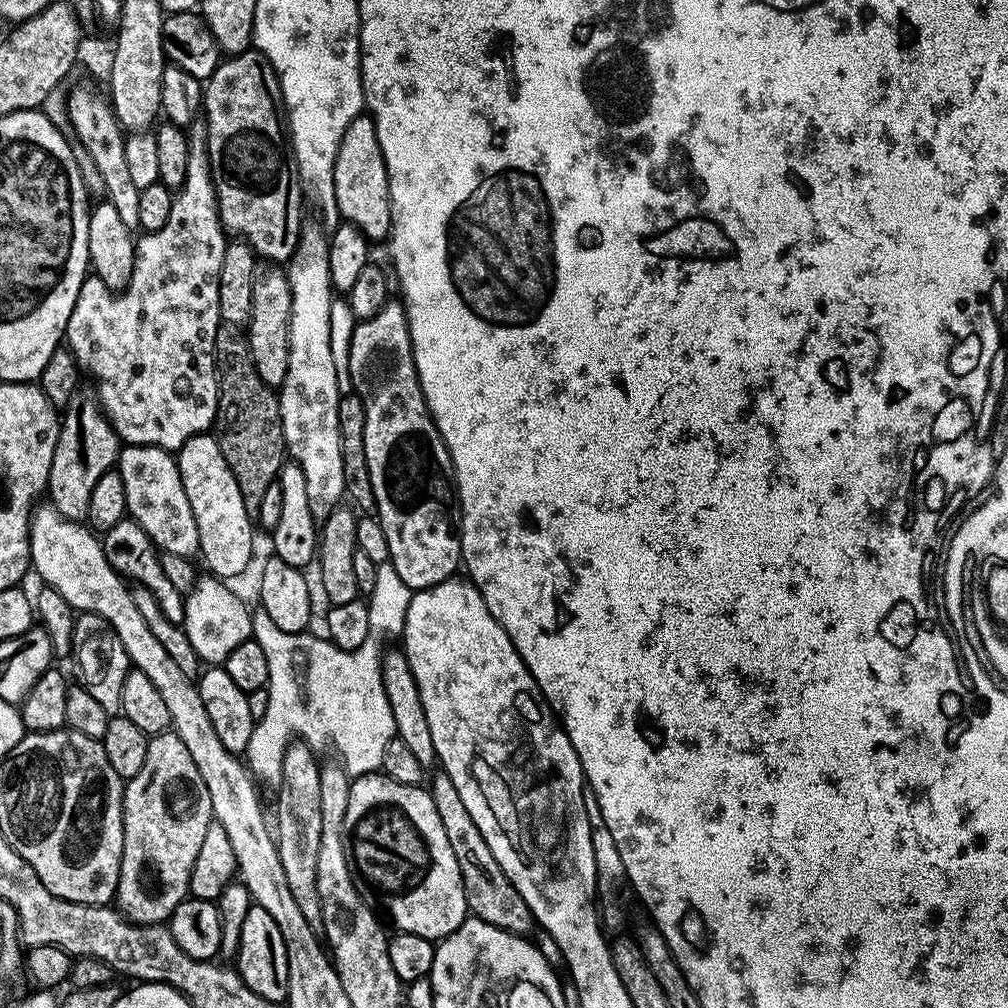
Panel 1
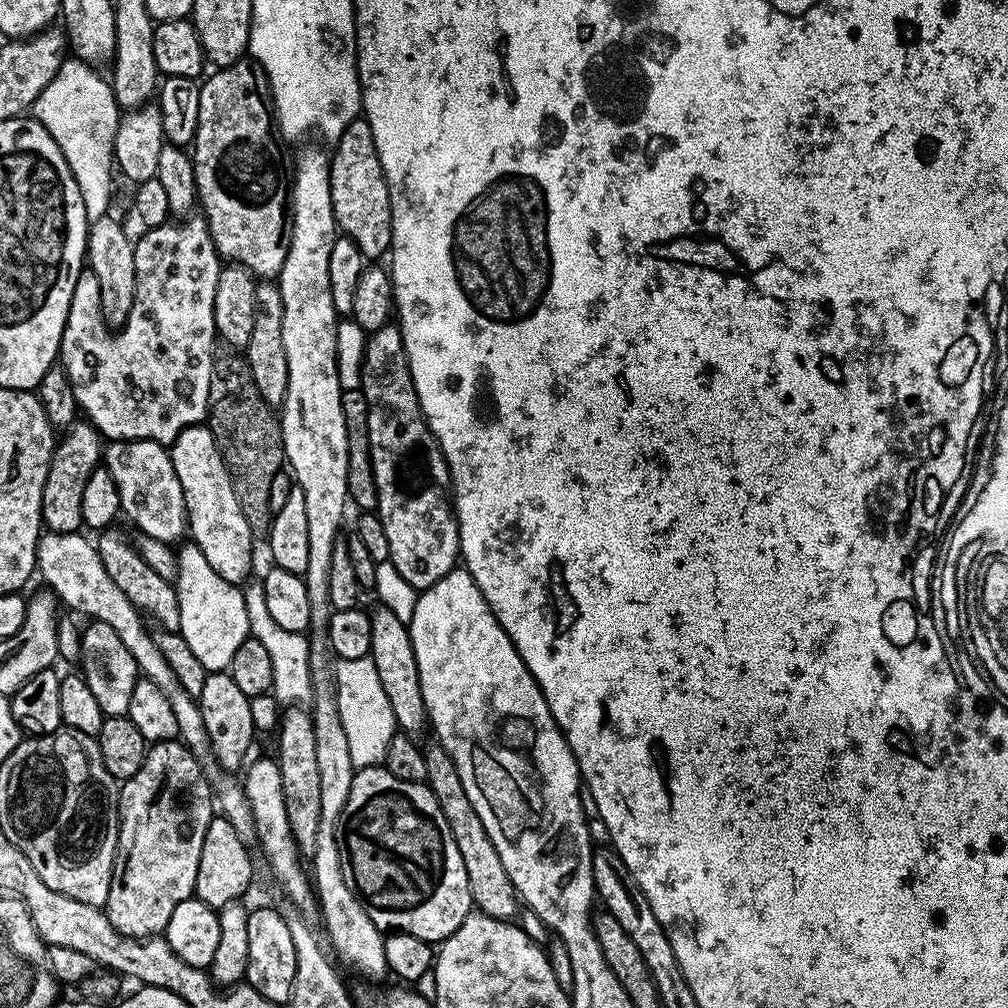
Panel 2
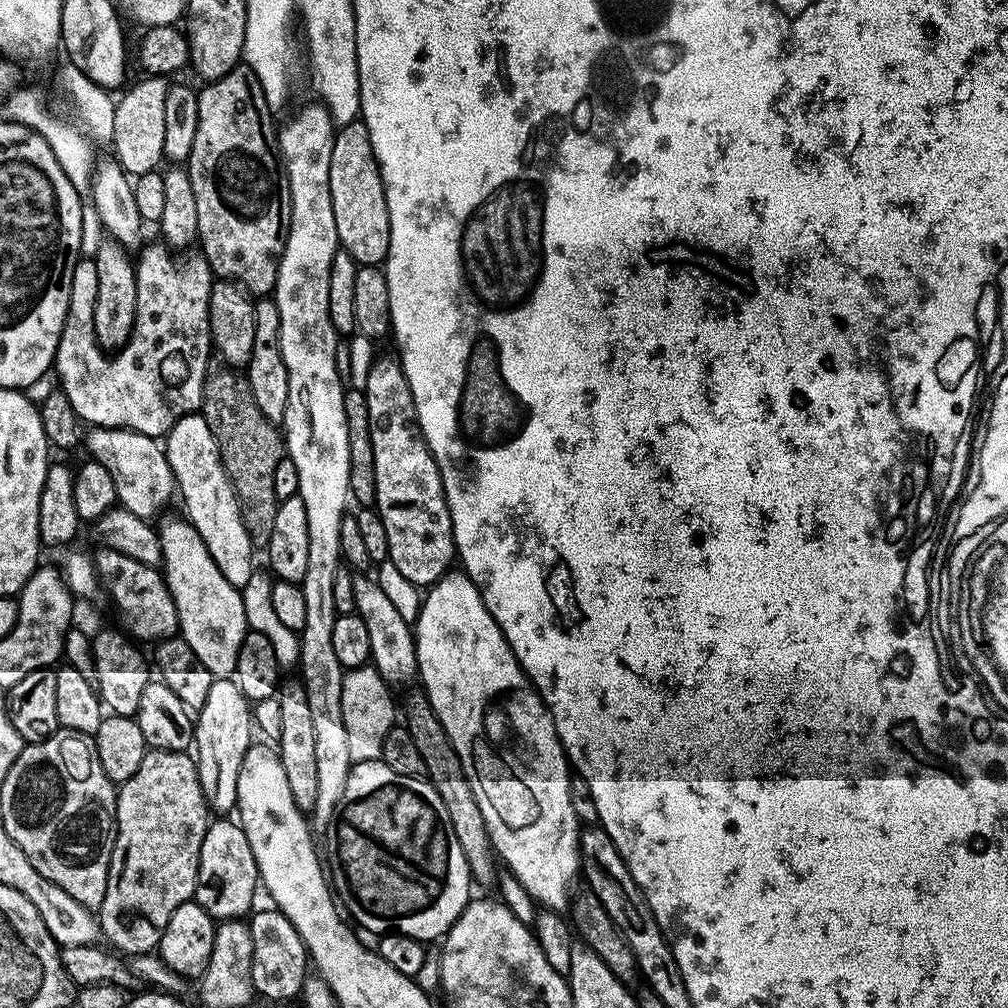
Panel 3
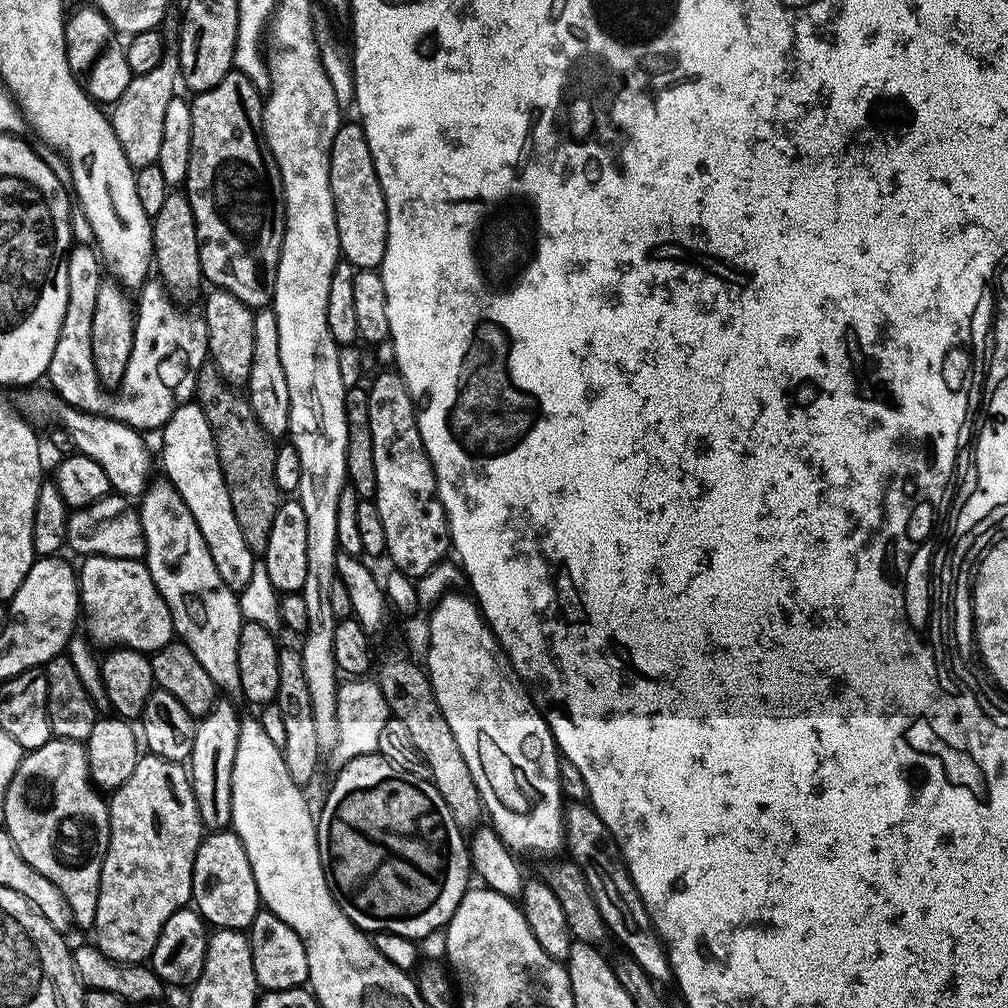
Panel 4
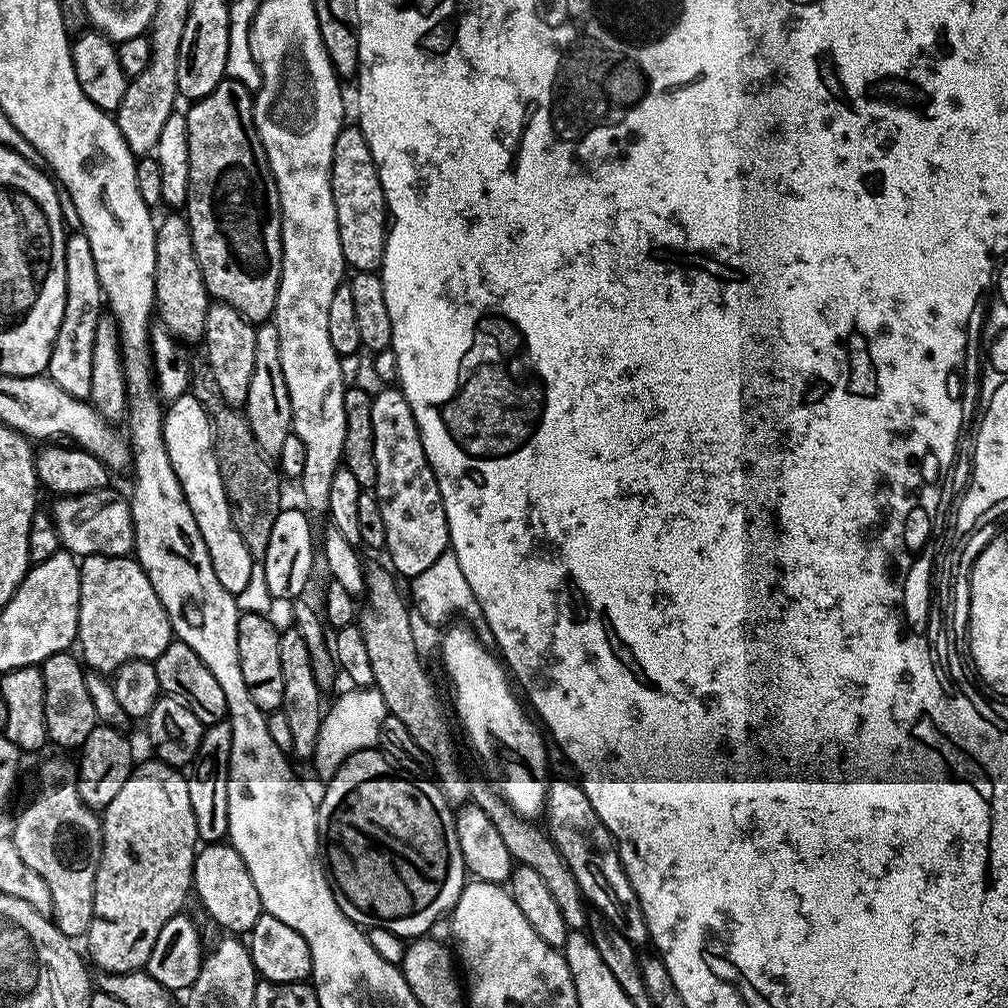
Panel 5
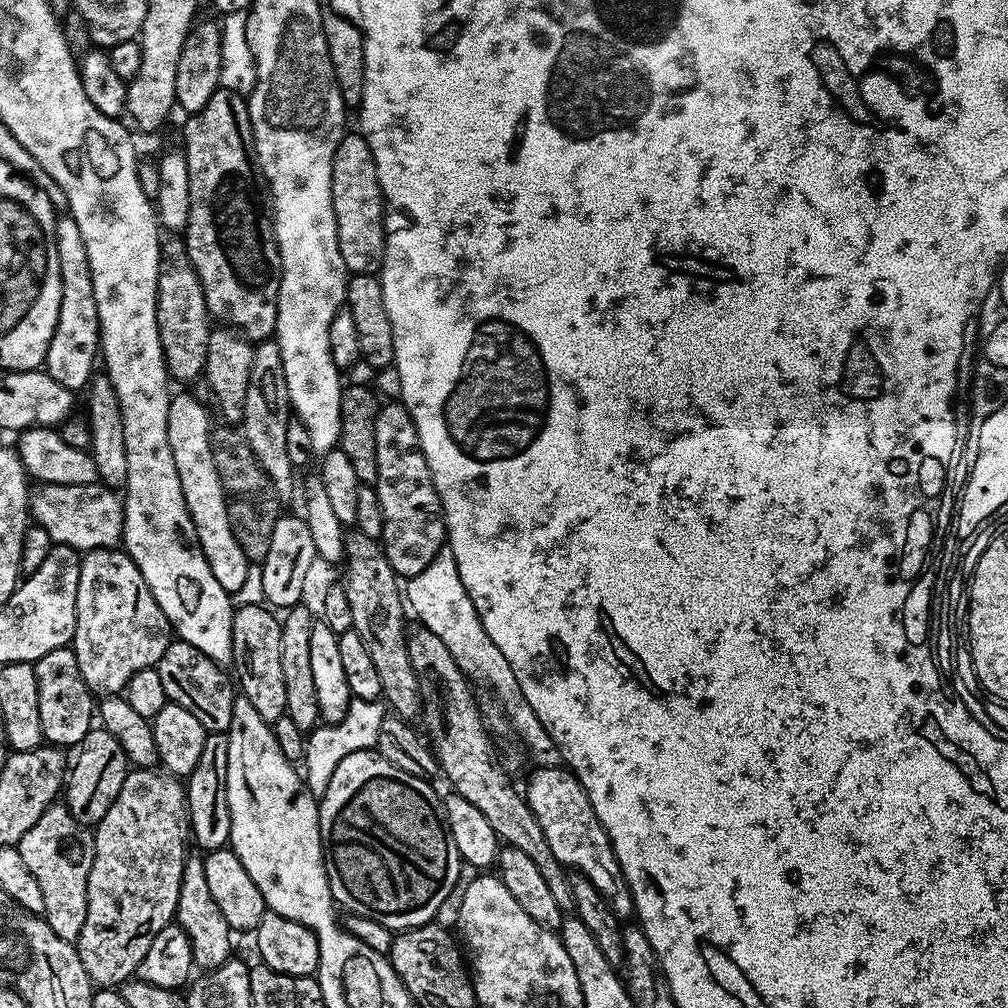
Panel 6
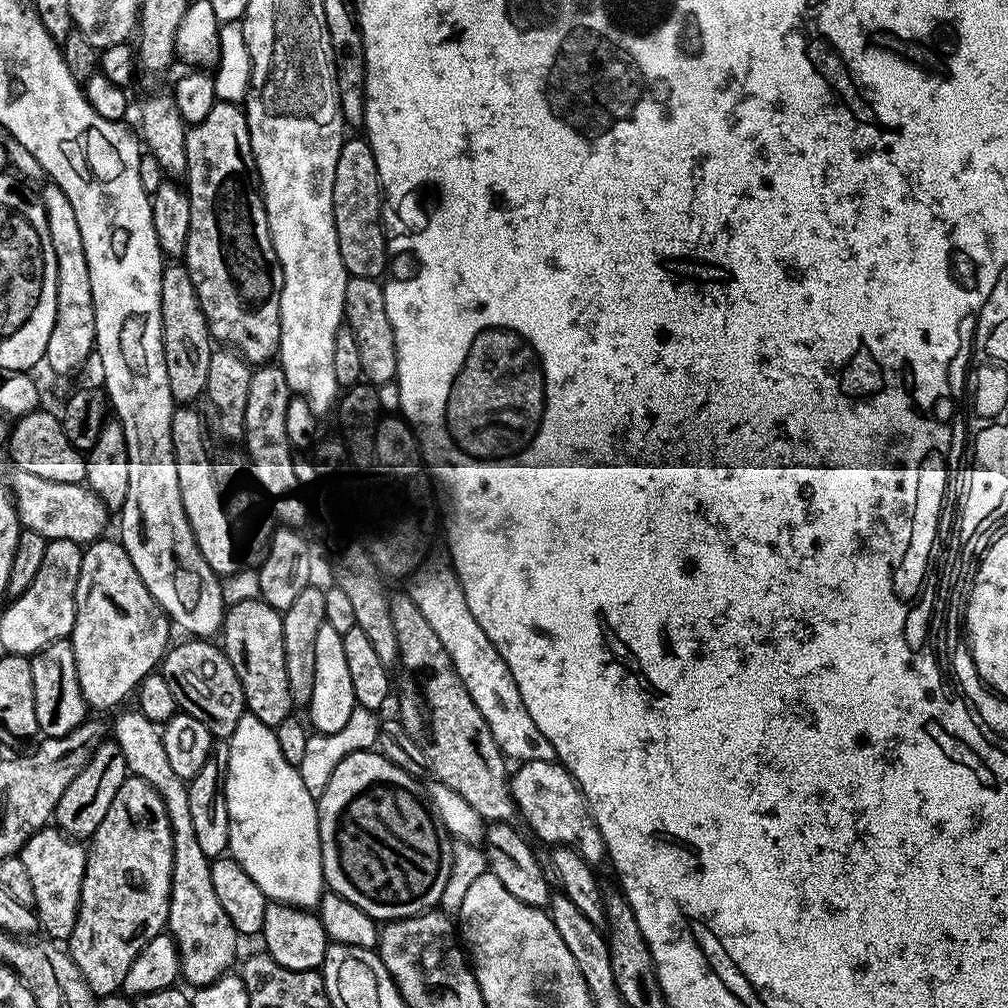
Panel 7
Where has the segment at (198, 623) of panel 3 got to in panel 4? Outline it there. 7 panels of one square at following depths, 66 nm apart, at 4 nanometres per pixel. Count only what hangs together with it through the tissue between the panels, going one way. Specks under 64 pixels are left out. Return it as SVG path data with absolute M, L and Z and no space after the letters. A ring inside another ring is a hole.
M156 478L149 483L143 496L139 497L138 511L142 534L146 538L146 563L150 578L154 578L154 586L162 594L170 610L175 635L188 645L194 658L202 662L202 670L210 674L221 693L239 693L238 638L242 623L240 602L237 593L233 592L230 586L226 586L226 582L222 582L221 576L218 575L214 558L210 558L210 550L206 546L206 538L202 538L202 530L198 530L198 522L194 522L194 514L190 514L186 502L182 502L182 494L178 494L176 487L164 478Z

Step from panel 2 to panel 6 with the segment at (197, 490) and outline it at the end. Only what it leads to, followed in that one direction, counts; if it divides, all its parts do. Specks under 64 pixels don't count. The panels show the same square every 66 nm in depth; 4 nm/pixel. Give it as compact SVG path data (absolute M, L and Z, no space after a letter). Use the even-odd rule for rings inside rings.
M188 390L180 391L184 392L178 393L177 396L175 393L169 399L166 418L166 434L170 434L174 466L178 466L182 494L186 498L188 513L194 522L202 554L206 554L206 562L210 562L210 571L214 573L214 578L218 578L218 586L222 586L222 590L235 594L238 586L246 582L249 562L246 554L242 554L242 546L238 546L238 538L234 538L234 530L230 530L228 499L224 497L224 487L214 466L213 425L208 424L208 412L204 409L203 402L198 397L191 396Z

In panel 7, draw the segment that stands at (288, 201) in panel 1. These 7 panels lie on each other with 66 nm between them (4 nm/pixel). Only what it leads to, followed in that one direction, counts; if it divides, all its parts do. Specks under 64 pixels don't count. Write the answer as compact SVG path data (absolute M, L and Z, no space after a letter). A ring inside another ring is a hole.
M225 100L219 101L210 110L210 114L206 114L206 118L202 118L202 122L191 125L185 131L184 145L186 146L186 162L188 163L186 191L190 202L190 238L186 238L186 250L184 251L182 262L188 267L190 282L194 282L194 290L198 294L198 302L202 306L202 314L206 318L208 330L213 341L219 342L224 346L231 346L248 361L249 365L259 366L267 364L280 351L281 290L284 275L280 269L280 264L276 260L274 246L270 238L268 219L264 209L264 194L260 190L260 179L256 177L256 163L254 162L254 154L250 146L250 130L248 129L248 118L245 109L238 104L231 104Z

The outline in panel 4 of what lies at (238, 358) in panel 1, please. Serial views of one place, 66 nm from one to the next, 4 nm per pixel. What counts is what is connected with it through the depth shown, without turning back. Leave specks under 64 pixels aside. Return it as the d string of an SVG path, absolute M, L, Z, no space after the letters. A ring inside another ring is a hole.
M211 362L198 370L194 400L206 414L206 422L210 422L220 469L228 483L230 506L234 506L234 518L238 518L238 530L242 530L242 538L246 546L250 546L253 557L260 558L266 550L266 542L270 542L274 514L278 514L282 503L282 493L274 482L277 445L273 437L258 426L247 395L240 393L239 396L236 392L239 391L220 377L220 371Z

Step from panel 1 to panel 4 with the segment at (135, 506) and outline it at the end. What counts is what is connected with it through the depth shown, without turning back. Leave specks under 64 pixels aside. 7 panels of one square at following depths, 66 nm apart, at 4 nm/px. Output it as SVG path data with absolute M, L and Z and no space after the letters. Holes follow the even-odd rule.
M28 386L21 391L24 393L14 401L20 415L36 426L58 422L59 427L72 435L72 448L79 455L94 458L94 462L98 462L98 466L106 470L106 478L110 478L113 493L129 498L143 496L154 476L154 456L153 453L152 456L148 453L148 448L140 437L143 435L137 429L117 420L110 420L107 416L96 416L92 412L80 412L77 408L71 408L55 392L47 387L40 387Z

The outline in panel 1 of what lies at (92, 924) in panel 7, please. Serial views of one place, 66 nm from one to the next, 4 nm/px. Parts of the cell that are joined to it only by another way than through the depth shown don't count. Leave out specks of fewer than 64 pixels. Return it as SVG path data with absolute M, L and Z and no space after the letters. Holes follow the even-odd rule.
M171 730L159 732L157 736L151 737L146 746L146 762L142 762L142 770L138 770L138 774L134 774L134 778L130 778L124 785L124 845L122 846L118 886L114 897L115 907L121 916L125 916L133 924L164 924L167 921L175 908L189 895L188 883L190 874L194 870L194 858L198 858L198 849L202 847L206 826L212 823L214 823L214 817L210 806L210 790L206 790L206 782L202 782L202 774L198 774L198 766L194 766L194 758L190 758L182 738L178 738L178 734Z

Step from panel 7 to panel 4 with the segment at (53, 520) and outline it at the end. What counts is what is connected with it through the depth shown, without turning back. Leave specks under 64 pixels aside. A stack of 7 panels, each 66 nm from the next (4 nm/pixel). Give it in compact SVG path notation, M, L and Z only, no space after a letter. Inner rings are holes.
M109 494L94 502L89 508L78 508L68 514L67 547L85 556L109 556L139 560L146 553L146 538L142 534L142 522L137 505L127 496Z

